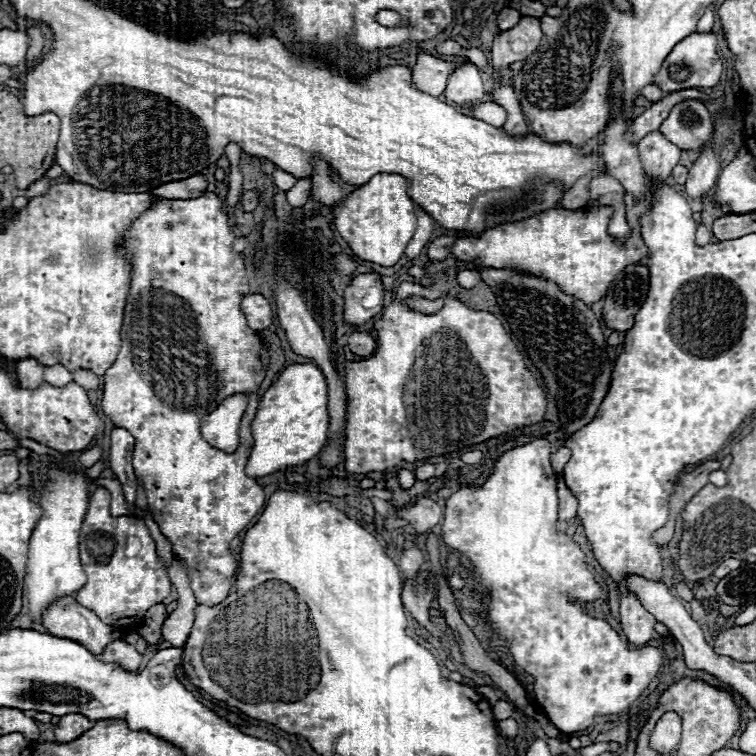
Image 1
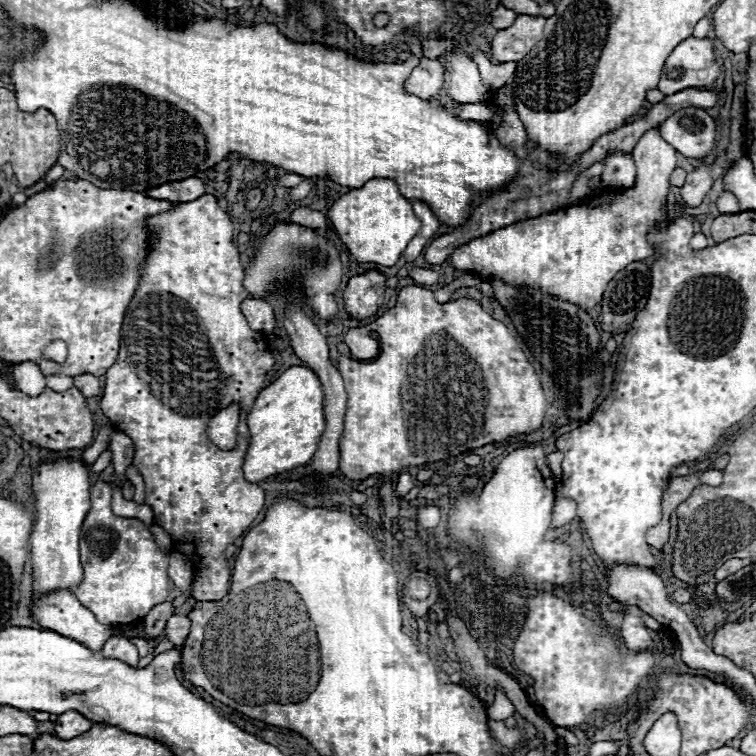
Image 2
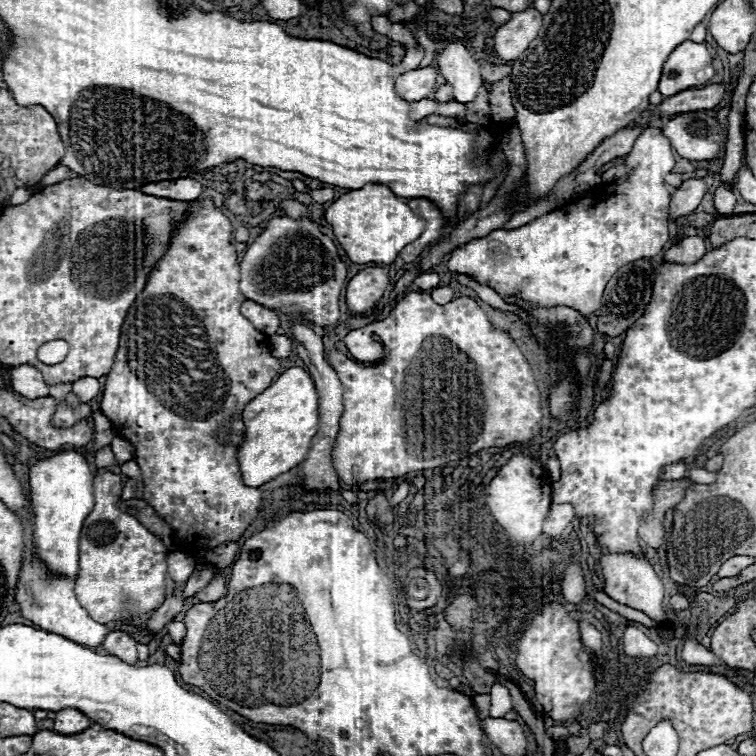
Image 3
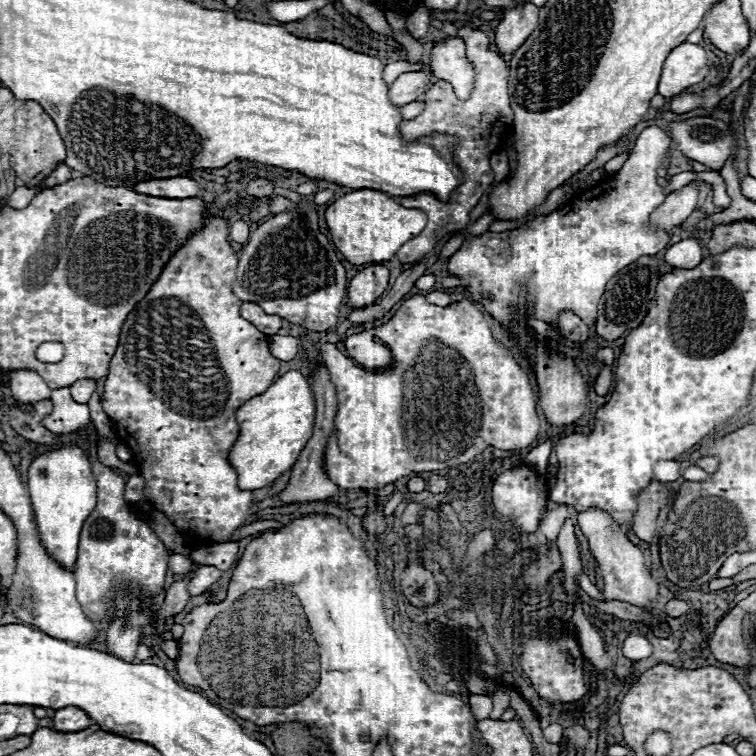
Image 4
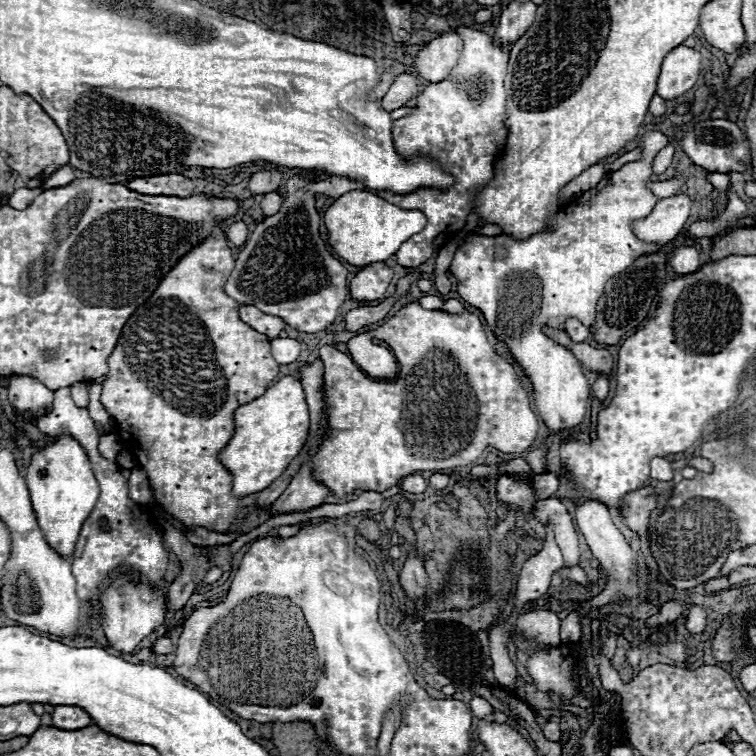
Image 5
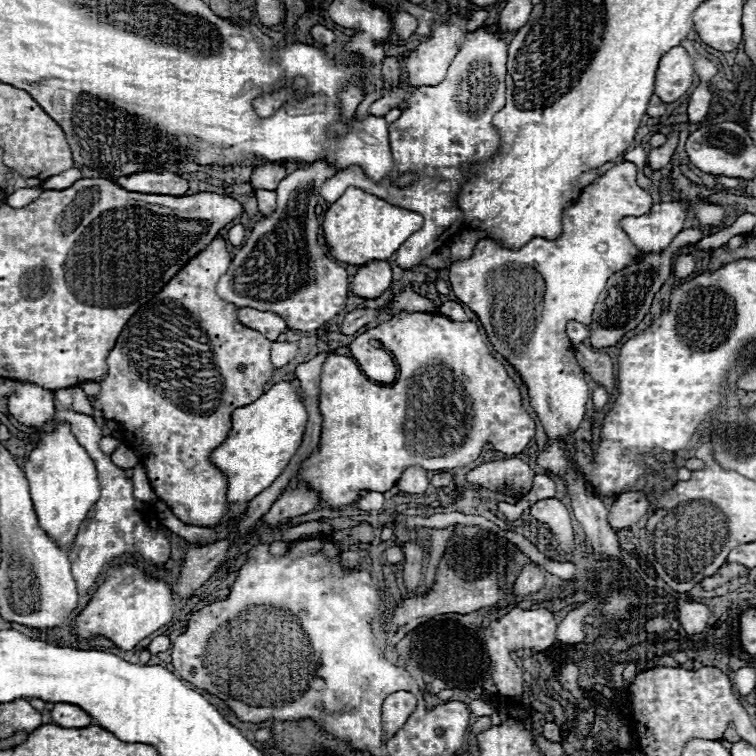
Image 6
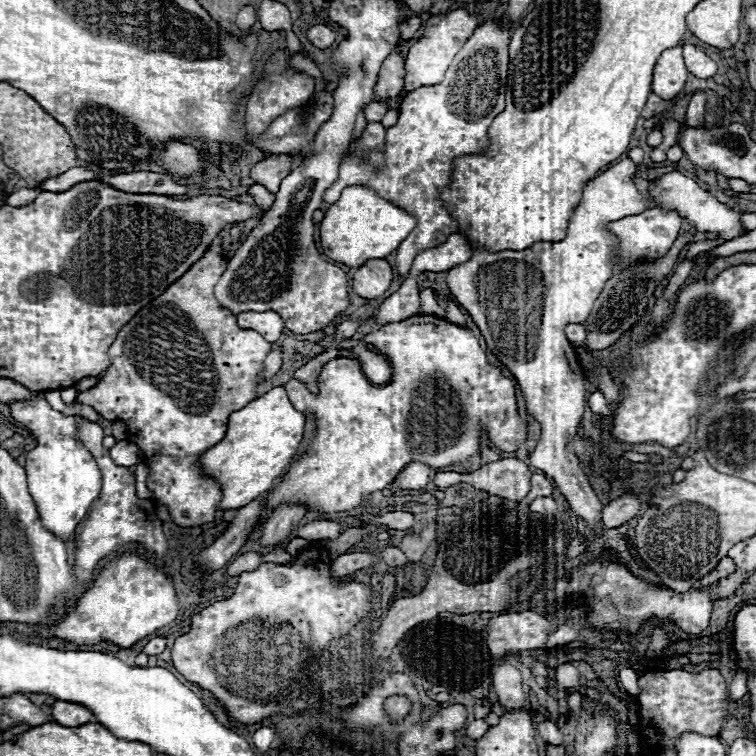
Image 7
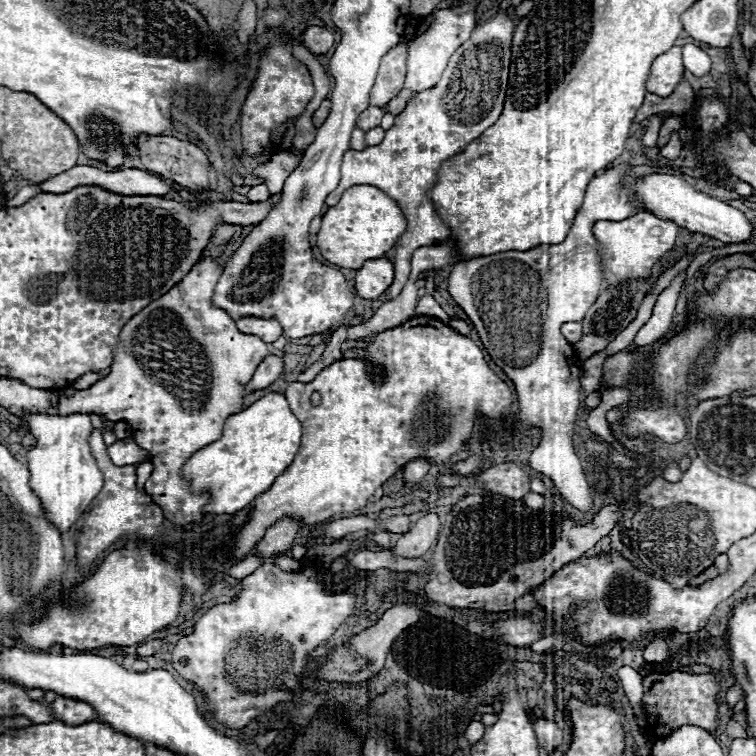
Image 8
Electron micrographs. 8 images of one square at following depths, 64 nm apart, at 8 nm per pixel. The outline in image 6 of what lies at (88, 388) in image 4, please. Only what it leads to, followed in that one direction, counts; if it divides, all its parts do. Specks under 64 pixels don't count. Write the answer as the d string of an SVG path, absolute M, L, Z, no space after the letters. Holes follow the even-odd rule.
M74 386L72 388L72 394L74 394L74 402L72 402L72 408L76 410L76 412L82 412L82 414L92 414L92 404L90 404L90 400L86 398L86 394L84 394L84 390L80 388L80 386Z

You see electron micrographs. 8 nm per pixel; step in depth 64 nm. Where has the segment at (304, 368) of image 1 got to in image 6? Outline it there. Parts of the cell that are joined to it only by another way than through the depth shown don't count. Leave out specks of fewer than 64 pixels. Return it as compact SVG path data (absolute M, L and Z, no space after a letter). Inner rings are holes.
M290 380L274 384L256 402L234 410L230 436L212 452L212 462L228 478L228 502L248 502L280 476L302 444L306 420L306 408Z

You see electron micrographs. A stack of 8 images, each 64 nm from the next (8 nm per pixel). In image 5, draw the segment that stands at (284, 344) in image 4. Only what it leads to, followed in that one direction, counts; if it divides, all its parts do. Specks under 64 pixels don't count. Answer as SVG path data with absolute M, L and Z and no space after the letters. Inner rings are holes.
M274 338L270 340L271 353L278 364L290 364L298 358L301 346L294 338Z

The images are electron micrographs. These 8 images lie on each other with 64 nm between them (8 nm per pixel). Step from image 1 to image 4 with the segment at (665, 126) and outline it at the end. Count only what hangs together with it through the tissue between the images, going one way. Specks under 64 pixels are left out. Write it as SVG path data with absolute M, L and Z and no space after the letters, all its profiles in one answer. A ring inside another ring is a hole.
M708 116L672 122L668 130L670 138L676 142L676 148L686 158L702 162L712 170L720 170L736 146L736 136L730 126Z

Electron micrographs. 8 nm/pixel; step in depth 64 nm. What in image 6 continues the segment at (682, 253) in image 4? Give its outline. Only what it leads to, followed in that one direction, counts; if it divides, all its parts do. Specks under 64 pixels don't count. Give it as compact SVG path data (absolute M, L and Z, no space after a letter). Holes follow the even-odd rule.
M678 254L674 260L674 274L678 278L688 278L696 268L696 260L692 254Z

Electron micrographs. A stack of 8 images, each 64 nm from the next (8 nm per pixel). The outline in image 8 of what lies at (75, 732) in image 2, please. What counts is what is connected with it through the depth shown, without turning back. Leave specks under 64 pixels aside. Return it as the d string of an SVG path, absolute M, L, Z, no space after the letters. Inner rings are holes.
M58 696L52 702L52 712L56 720L64 724L84 724L94 716L94 708L82 700L72 700L72 698L62 698Z

